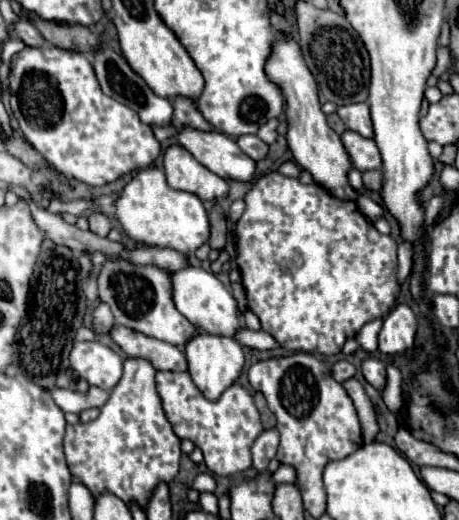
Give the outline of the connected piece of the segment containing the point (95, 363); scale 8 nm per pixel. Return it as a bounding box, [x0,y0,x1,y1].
[69,340,123,390]

